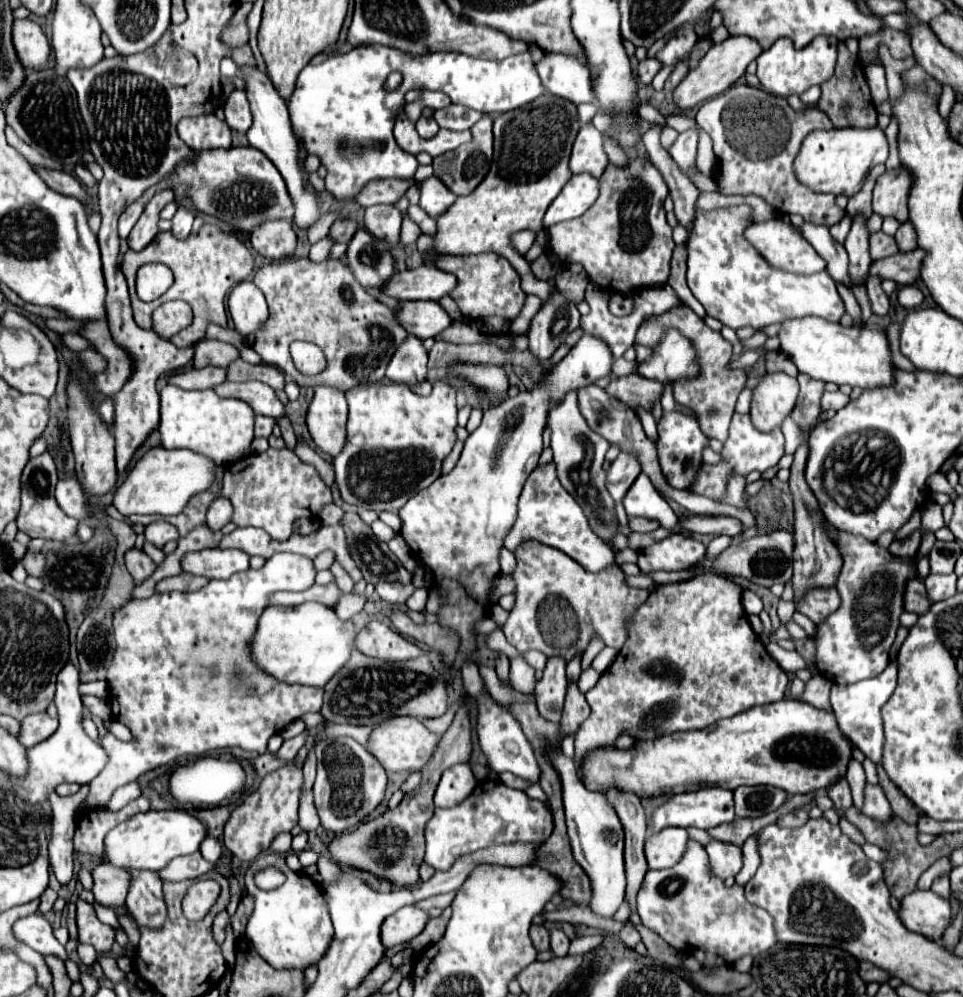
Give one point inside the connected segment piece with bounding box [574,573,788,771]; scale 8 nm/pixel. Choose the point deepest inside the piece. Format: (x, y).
(691, 658)

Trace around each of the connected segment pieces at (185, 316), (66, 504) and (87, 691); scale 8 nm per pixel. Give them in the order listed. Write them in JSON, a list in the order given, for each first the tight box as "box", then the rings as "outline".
[{"box":[152,301,192,339],"outline":[[[184,301],[162,303],[152,316],[156,335],[162,339],[170,339],[180,329],[192,323],[192,309]]]},{"box":[56,475,88,521],"outline":[[[64,475],[64,477],[58,479],[58,483],[56,483],[56,501],[68,517],[74,517],[78,521],[84,521],[88,517],[84,493],[82,493],[82,489],[80,489],[80,485],[74,477]]]},{"box":[80,680,109,698],"outline":[[[97,680],[90,683],[80,684],[80,693],[85,695],[94,695],[100,698],[107,698],[109,695],[109,687],[106,681]]]}]

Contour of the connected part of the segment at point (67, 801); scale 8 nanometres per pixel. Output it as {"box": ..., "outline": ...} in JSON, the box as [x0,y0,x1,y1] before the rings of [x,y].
{"box":[48,785,88,885],"outline":[[[82,785],[80,791],[70,797],[60,797],[56,793],[48,795],[48,803],[52,807],[50,813],[52,837],[48,845],[48,855],[50,855],[50,867],[60,885],[68,885],[72,879],[72,867],[74,867],[72,837],[76,829],[74,813],[82,805],[86,795],[88,795],[88,785]]]}

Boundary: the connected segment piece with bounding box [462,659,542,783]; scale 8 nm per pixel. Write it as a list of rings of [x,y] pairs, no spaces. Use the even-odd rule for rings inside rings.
[[[470,659],[464,661],[462,677],[464,677],[464,687],[466,687],[468,695],[478,697],[478,711],[480,711],[478,713],[478,737],[480,737],[480,747],[482,747],[486,759],[488,759],[488,765],[498,773],[510,771],[516,777],[522,777],[530,783],[538,783],[540,773],[542,773],[540,765],[534,757],[530,741],[522,733],[518,721],[512,717],[512,713],[508,713],[510,709],[502,707],[502,705],[498,705],[490,699],[490,695],[484,691],[484,683],[480,679],[480,673],[478,673],[478,667],[476,667],[474,661],[470,661]]]

